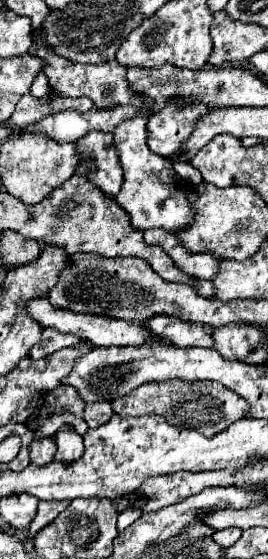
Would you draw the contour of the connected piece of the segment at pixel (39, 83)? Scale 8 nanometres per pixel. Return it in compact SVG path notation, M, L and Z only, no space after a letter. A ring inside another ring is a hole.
M38 74L38 78L34 80L32 84L32 96L44 96L50 92L50 86L48 86L48 78L44 74Z

